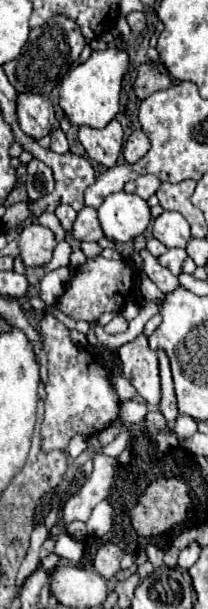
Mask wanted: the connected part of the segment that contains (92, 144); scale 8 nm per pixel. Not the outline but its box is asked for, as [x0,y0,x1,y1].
[78,119,124,167]

